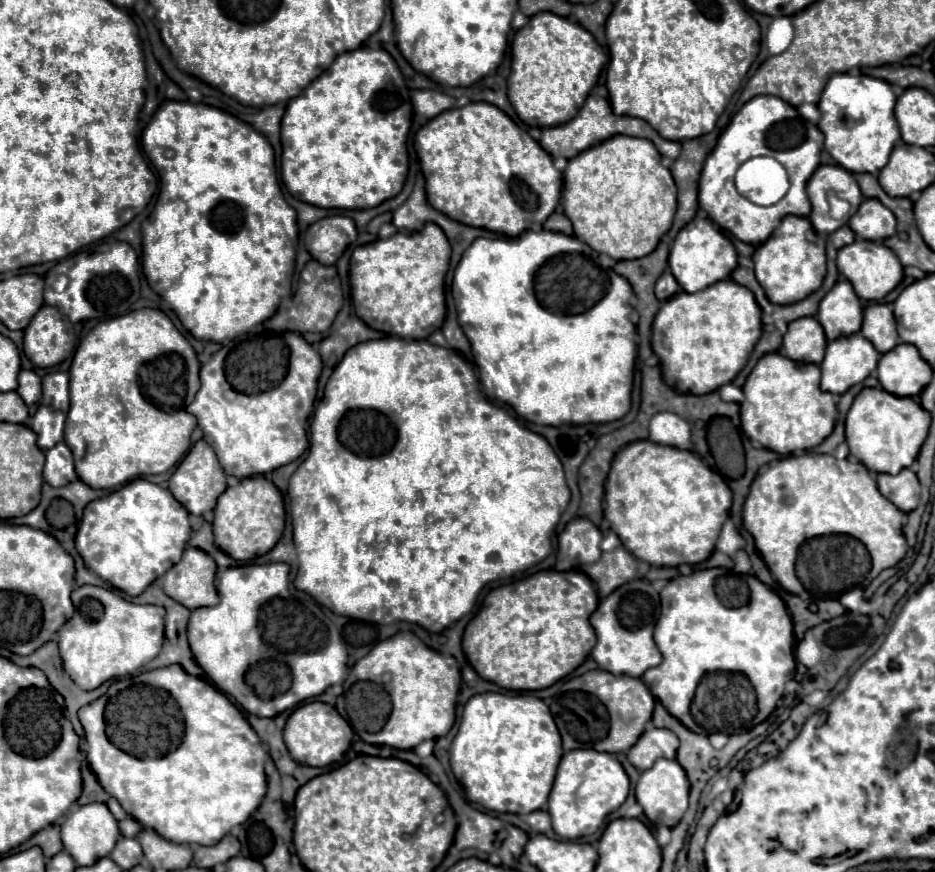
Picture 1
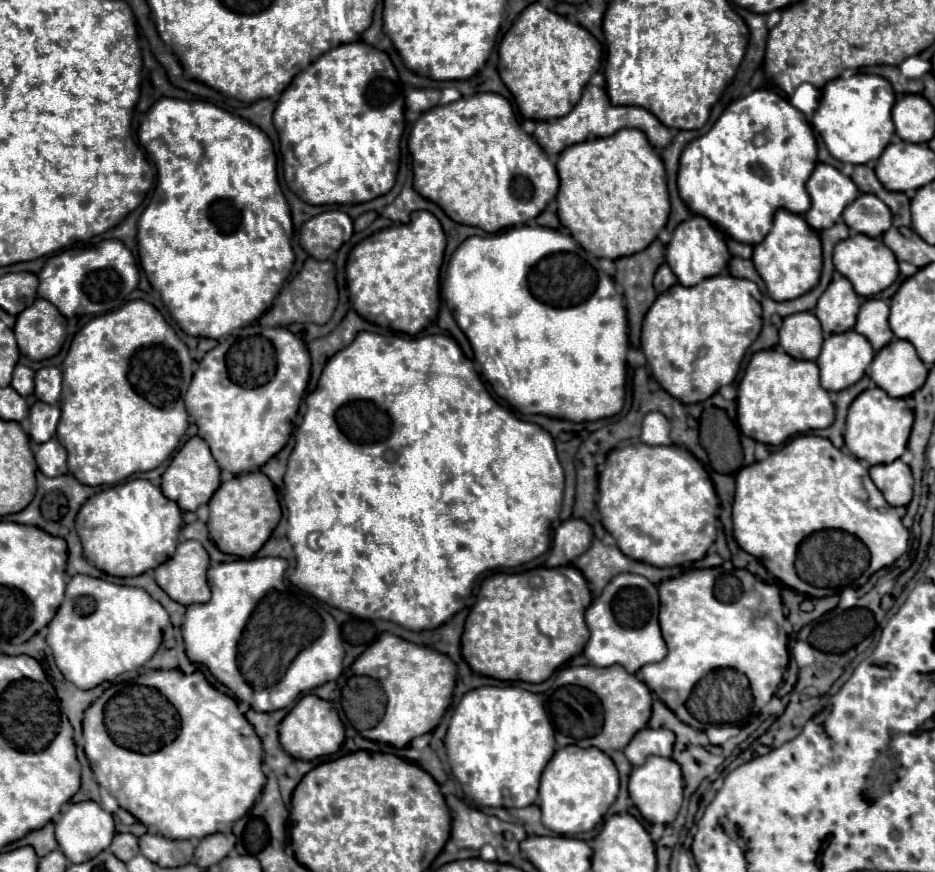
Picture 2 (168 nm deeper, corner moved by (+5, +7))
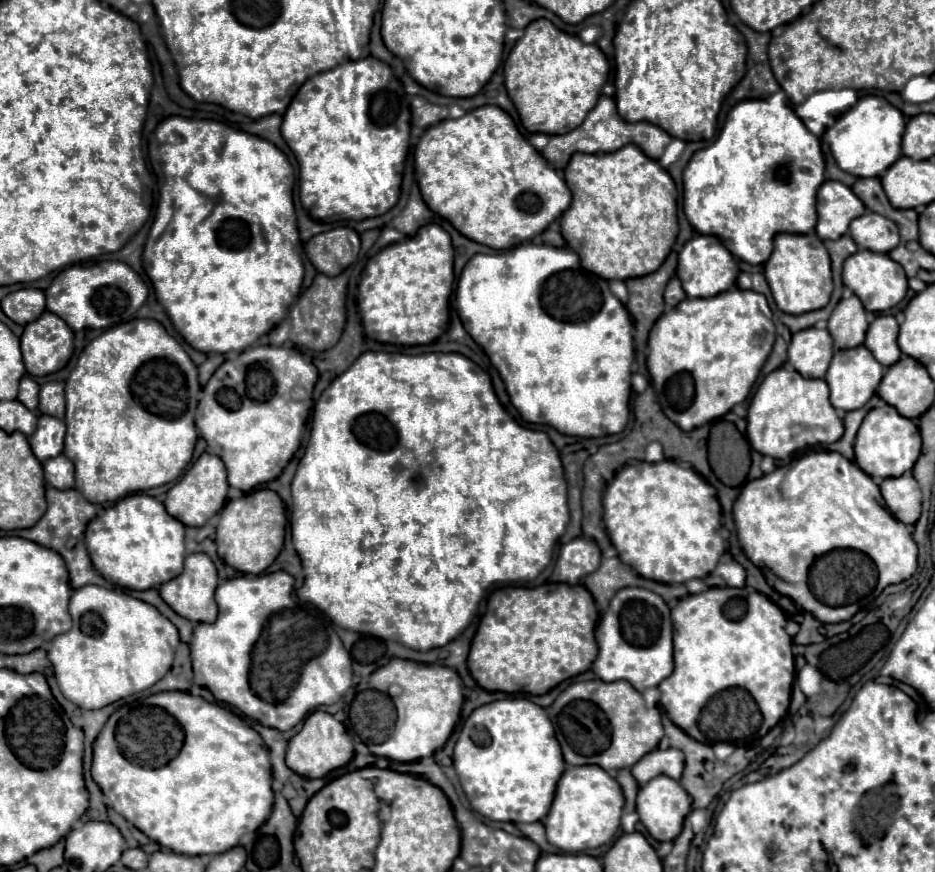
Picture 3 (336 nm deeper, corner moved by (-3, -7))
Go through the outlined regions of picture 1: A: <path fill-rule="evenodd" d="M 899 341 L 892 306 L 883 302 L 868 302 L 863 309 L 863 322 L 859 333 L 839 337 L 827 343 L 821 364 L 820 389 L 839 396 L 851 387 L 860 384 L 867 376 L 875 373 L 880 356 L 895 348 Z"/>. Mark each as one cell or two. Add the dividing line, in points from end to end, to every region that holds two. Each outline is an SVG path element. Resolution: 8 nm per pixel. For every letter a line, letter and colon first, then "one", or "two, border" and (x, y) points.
A: two, border (859, 333), (869, 341), (880, 355)

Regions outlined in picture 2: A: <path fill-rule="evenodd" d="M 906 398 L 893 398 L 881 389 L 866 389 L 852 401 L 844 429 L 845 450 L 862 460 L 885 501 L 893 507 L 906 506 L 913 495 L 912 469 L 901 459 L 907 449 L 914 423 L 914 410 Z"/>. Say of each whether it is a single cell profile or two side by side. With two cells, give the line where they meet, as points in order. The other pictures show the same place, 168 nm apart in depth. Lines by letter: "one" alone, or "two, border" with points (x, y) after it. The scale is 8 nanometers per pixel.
A: two, border (898, 459), (895, 458), (892, 461), (868, 467)

